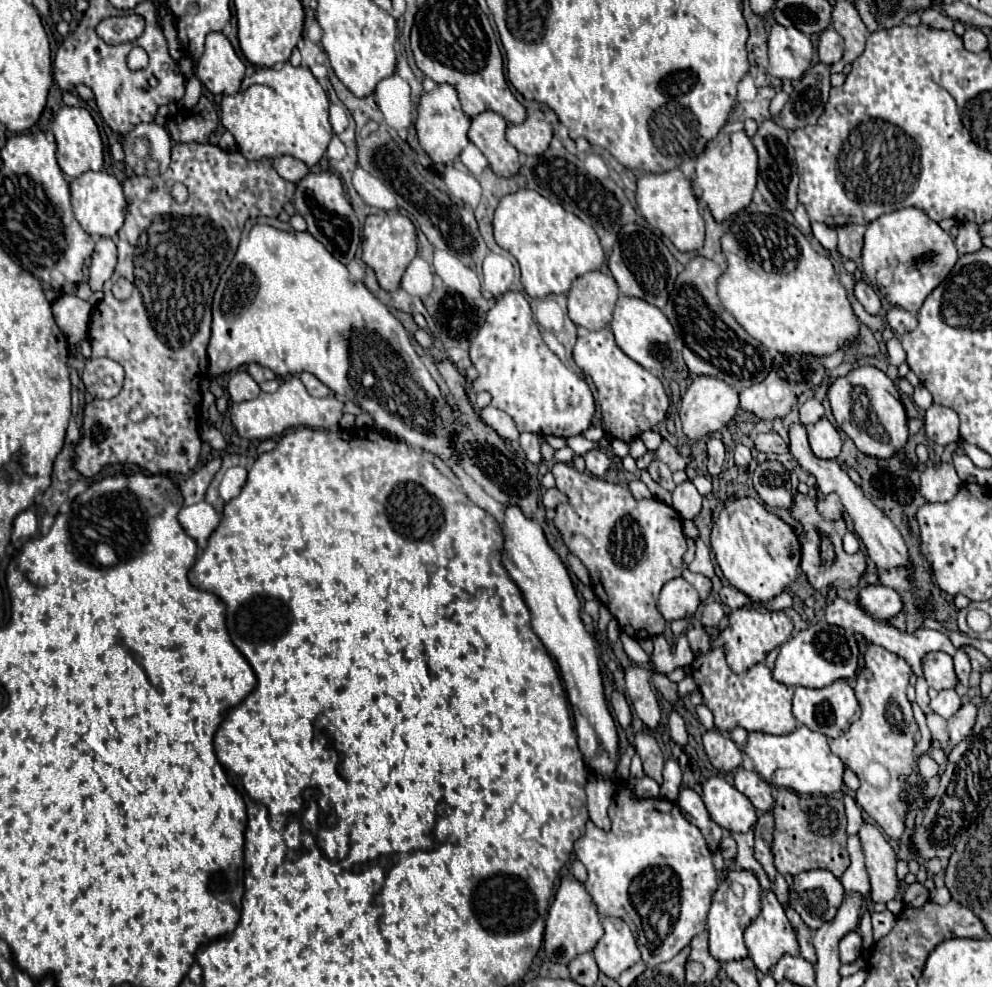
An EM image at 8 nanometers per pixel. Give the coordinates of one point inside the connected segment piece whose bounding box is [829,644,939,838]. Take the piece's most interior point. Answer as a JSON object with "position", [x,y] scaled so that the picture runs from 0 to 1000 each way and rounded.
{"position":[885,757]}

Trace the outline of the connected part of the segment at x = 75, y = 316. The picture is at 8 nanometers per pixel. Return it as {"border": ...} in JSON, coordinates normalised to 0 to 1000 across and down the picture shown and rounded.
{"border":[[[59,300],[53,306],[53,320],[70,349],[80,349],[89,341],[94,310],[78,300]]]}

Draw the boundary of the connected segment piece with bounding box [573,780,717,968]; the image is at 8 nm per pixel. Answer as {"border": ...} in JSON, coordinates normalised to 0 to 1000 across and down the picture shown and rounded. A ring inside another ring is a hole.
{"border":[[[628,790],[620,792],[614,831],[616,843],[608,843],[596,831],[592,831],[590,845],[580,851],[578,861],[592,879],[594,890],[590,894],[590,900],[598,908],[604,926],[624,928],[636,938],[636,942],[642,946],[642,958],[648,975],[656,981],[676,973],[697,954],[703,944],[711,942],[711,928],[723,902],[723,883],[717,873],[717,861],[713,859],[707,841],[689,829],[680,813],[670,809],[642,811]]]}

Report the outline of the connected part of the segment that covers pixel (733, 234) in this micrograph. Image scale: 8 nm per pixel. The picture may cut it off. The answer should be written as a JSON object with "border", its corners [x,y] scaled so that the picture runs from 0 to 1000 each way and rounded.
{"border":[[[745,215],[735,223],[735,235],[727,239],[727,251],[733,261],[733,272],[723,282],[725,302],[751,336],[771,353],[787,359],[836,361],[846,353],[846,347],[856,347],[866,340],[866,324],[858,314],[840,267],[834,259],[824,257],[818,245],[791,221],[769,215]]]}

